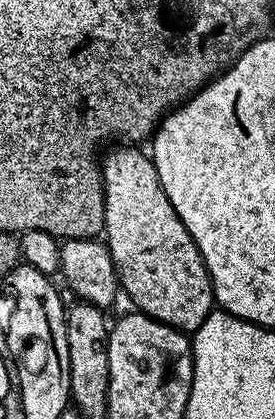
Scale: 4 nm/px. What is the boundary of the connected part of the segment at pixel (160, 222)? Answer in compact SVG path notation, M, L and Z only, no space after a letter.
M115 145L101 159L103 196L105 197L105 242L111 250L119 286L136 303L142 314L158 323L174 327L176 331L193 333L211 316L215 293L211 289L211 274L203 264L199 246L193 241L189 229L173 209L161 181L157 177L155 163L146 150L135 145Z

